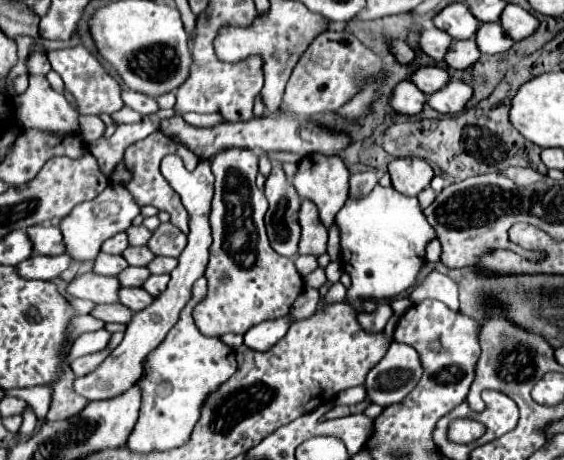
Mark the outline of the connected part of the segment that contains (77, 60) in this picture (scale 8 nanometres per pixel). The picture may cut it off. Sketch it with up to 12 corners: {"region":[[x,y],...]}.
{"region":[[90,49],[48,51],[80,113],[124,107],[120,83]]}

